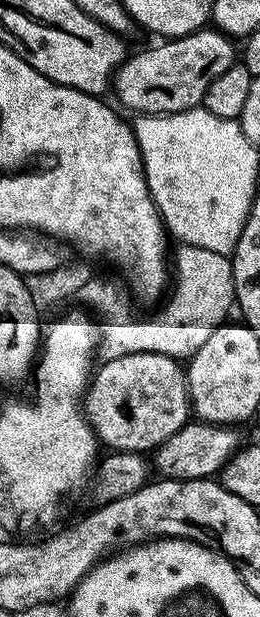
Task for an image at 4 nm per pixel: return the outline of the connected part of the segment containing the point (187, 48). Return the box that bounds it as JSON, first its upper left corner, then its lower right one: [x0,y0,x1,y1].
[112,27,239,116]

